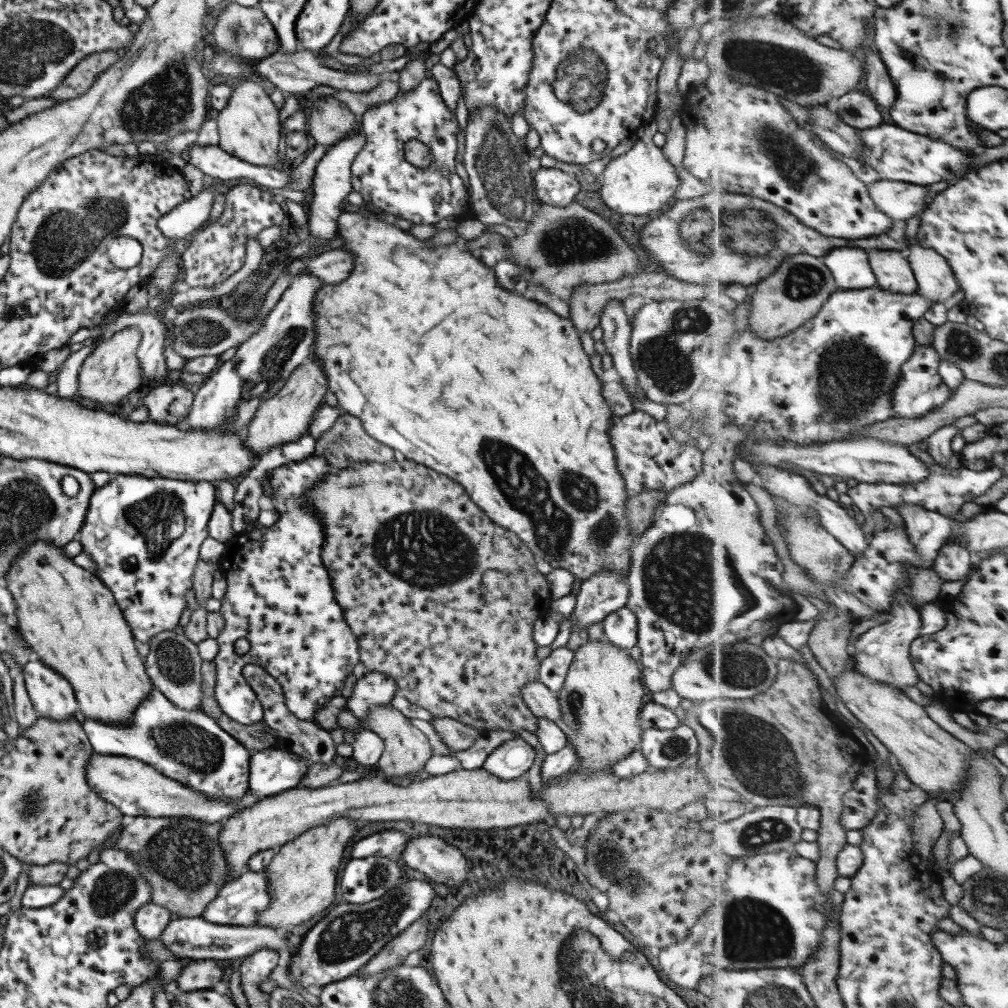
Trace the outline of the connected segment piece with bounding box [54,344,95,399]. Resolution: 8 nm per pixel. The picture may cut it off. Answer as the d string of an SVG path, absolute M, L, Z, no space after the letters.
M92 344L88 347L82 347L78 351L71 353L66 360L63 360L59 370L57 370L57 376L55 376L55 396L61 399L74 397L77 385L79 385L77 384L79 366L93 348L95 347Z

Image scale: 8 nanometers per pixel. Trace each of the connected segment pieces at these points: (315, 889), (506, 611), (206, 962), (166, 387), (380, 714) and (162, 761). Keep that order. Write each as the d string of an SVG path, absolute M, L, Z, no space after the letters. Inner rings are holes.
M348 819L331 820L277 848L278 852L264 868L266 891L271 901L257 913L257 925L284 931L323 912L335 898L335 876L339 872L345 845L355 834L357 826L357 822Z
M404 459L401 462L391 461L384 464L357 462L341 470L334 470L324 478L311 485L307 491L303 491L303 498L305 504L309 504L309 510L313 510L313 514L321 522L323 528L321 562L330 578L329 584L343 613L343 620L357 638L358 660L365 666L367 672L381 672L393 678L399 695L411 704L417 704L419 708L427 710L433 717L455 719L465 726L479 730L480 734L491 730L503 730L511 737L518 736L521 730L535 734L537 717L527 708L519 690L527 682L537 680L540 661L535 655L537 645L531 637L531 630L537 618L549 614L549 604L552 599L545 576L535 569L536 560L529 547L515 533L493 523L483 510L469 499L469 495L457 481L413 460Z
M197 959L189 962L177 975L177 988L181 992L212 989L222 981L223 968L219 968L213 959Z
M168 383L147 391L141 405L151 422L180 425L192 406L193 392L178 383Z
M373 705L364 716L367 726L365 730L374 732L383 740L383 752L375 764L374 770L389 780L398 778L409 772L420 772L431 756L431 746L425 734L421 733L410 718L405 717L391 705Z
M151 686L149 696L133 710L131 722L127 726L107 726L95 720L85 718L81 723L83 732L91 745L91 750L101 756L126 756L149 764L151 768L169 779L181 781L183 785L219 801L235 801L245 794L249 786L249 756L252 751L245 749L241 743L229 736L215 723L212 717L201 711L189 712L173 706L157 688Z

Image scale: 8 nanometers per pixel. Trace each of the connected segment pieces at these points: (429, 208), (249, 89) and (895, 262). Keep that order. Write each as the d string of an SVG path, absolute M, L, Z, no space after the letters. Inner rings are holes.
M428 77L423 78L423 80L419 80L419 84L411 90L411 92L400 92L398 91L395 94L395 97L392 98L388 102L383 102L380 104L376 104L367 109L361 118L361 130L365 137L365 143L363 143L363 147L359 149L359 152L355 155L355 158L351 162L351 190L358 192L361 195L361 198L364 203L372 204L375 208L381 210L381 213L389 213L396 216L401 216L402 218L411 221L413 224L435 224L435 222L439 222L441 218L445 218L445 216L451 216L453 214L457 222L461 221L461 219L465 219L468 217L474 217L472 207L470 206L470 186L465 187L462 184L462 180L455 173L455 154L457 154L457 133L458 133L458 124L455 120L455 116L448 110L447 106L445 106L441 97L439 97L439 91L437 89L437 83ZM415 139L419 142L422 142L429 148L429 152L431 154L431 163L427 165L427 167L417 168L411 163L405 161L405 157L403 157L403 145L407 140ZM438 194L440 196L439 202L434 202L433 197Z
M241 78L239 82L231 83L231 87L229 101L215 118L218 129L216 145L231 156L255 166L288 166L286 159L277 156L280 137L279 108L269 99L270 88L254 78Z
M873 250L869 254L873 270L877 272L877 284L879 288L893 293L913 294L917 293L918 280L911 261L903 258L901 251Z

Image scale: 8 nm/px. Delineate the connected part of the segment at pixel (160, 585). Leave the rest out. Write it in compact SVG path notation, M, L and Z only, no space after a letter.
M118 475L117 478L101 487L97 487L91 493L87 511L85 511L85 519L83 519L83 523L81 523L81 527L79 527L75 538L81 544L80 552L89 554L91 562L95 564L97 571L93 573L101 580L101 584L104 584L105 588L111 592L116 606L121 610L122 616L128 624L135 642L138 641L141 644L148 644L149 640L155 634L167 630L174 631L179 628L177 625L179 616L181 616L181 613L186 608L185 594L192 589L191 584L193 584L193 579L191 579L191 574L193 574L197 559L199 558L197 550L199 550L199 545L203 542L203 539L208 536L207 521L209 520L209 515L211 515L213 503L215 503L213 492L212 483L207 481L191 482L185 480L169 480L160 477L146 478L138 475Z

